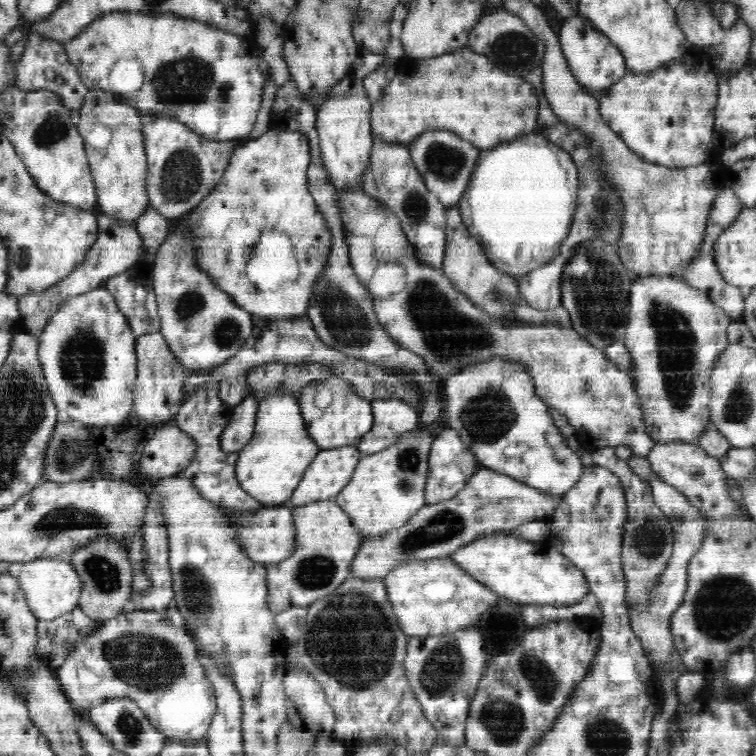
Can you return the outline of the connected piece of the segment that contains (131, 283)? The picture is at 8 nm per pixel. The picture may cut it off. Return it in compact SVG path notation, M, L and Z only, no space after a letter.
M146 262L137 265L124 273L113 276L105 283L105 288L115 296L118 309L128 318L128 324L132 332L138 337L143 334L158 332L161 330L160 315L157 309L157 297L153 288L152 264Z

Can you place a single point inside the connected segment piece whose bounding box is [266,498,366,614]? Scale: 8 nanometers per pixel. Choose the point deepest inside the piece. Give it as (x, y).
(326, 541)

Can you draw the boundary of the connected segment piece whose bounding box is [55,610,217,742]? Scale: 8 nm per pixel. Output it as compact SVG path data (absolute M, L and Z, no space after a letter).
M144 610L144 652L106 652L106 648L108 642L98 636L98 630L94 630L92 636L78 641L70 650L66 662L55 670L62 692L75 709L92 710L112 698L130 698L168 739L178 738L187 742L204 740L217 710L215 693L198 659L194 639L183 626L177 627L156 611Z

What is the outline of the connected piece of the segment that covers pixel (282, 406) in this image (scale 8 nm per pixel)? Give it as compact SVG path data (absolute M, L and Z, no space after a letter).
M268 393L260 399L253 432L252 440L238 453L236 477L240 487L264 506L282 505L291 498L321 449L308 434L298 398L294 395Z

